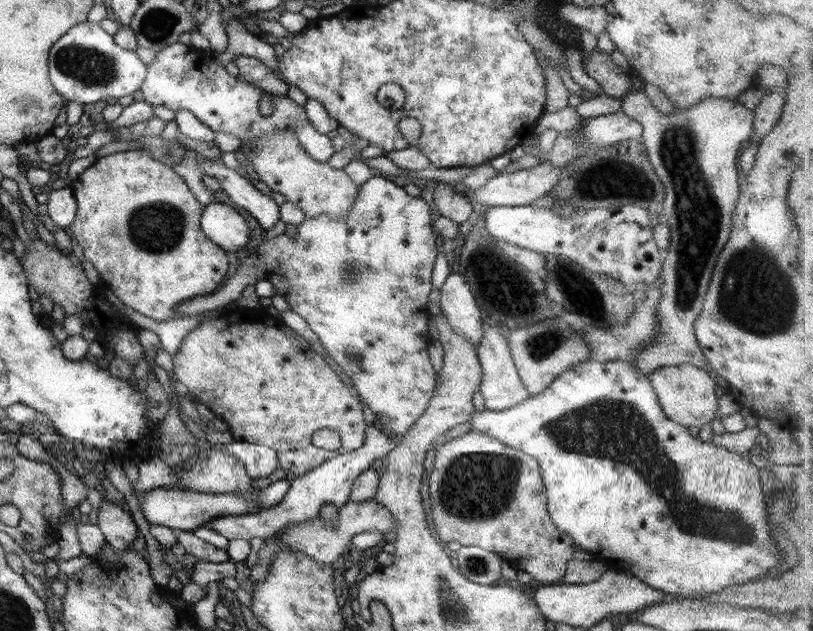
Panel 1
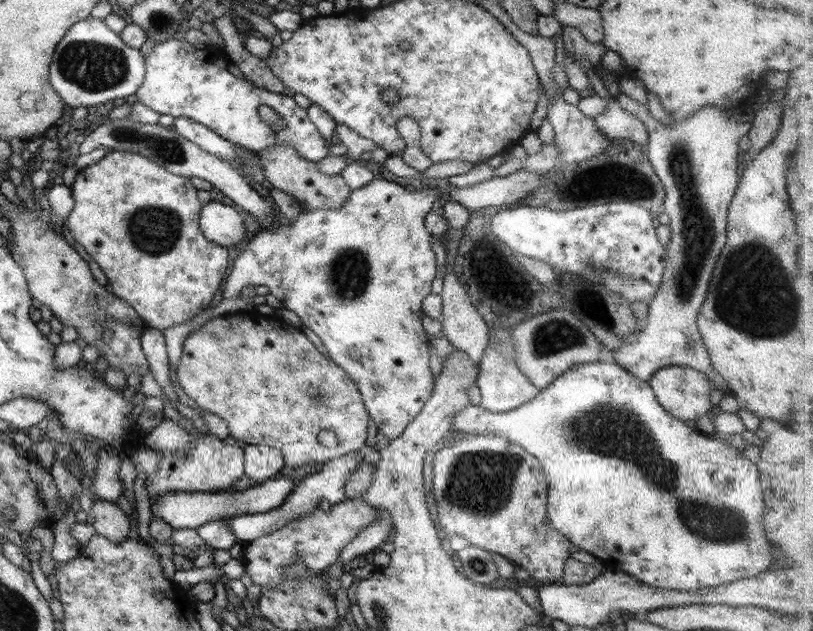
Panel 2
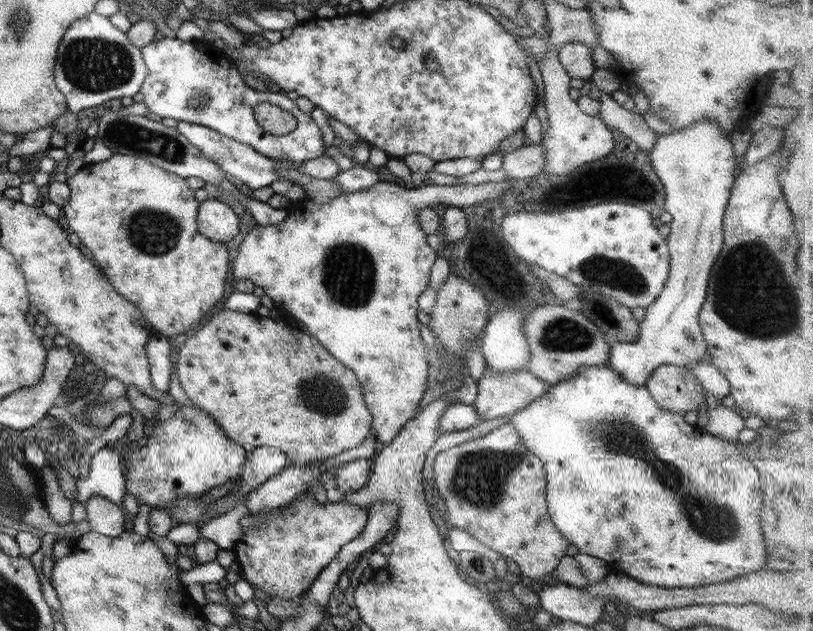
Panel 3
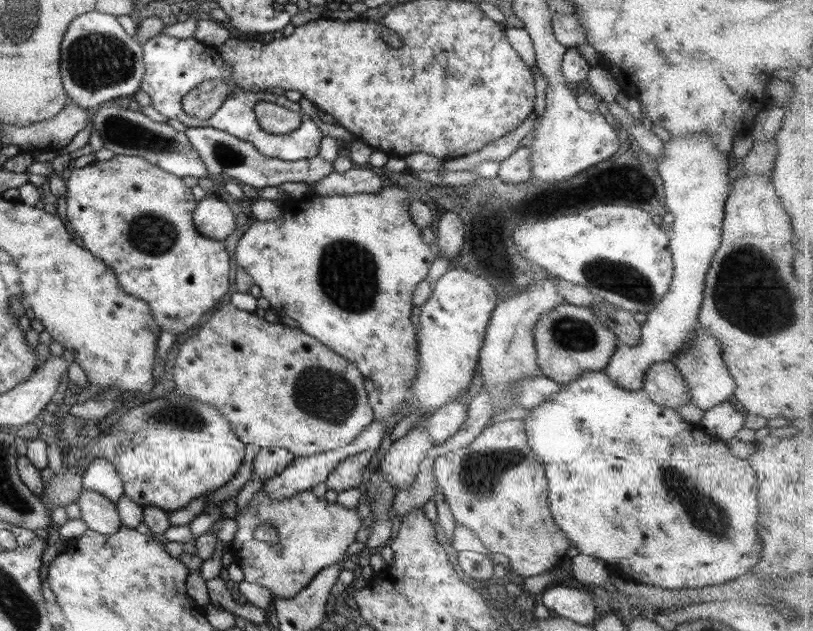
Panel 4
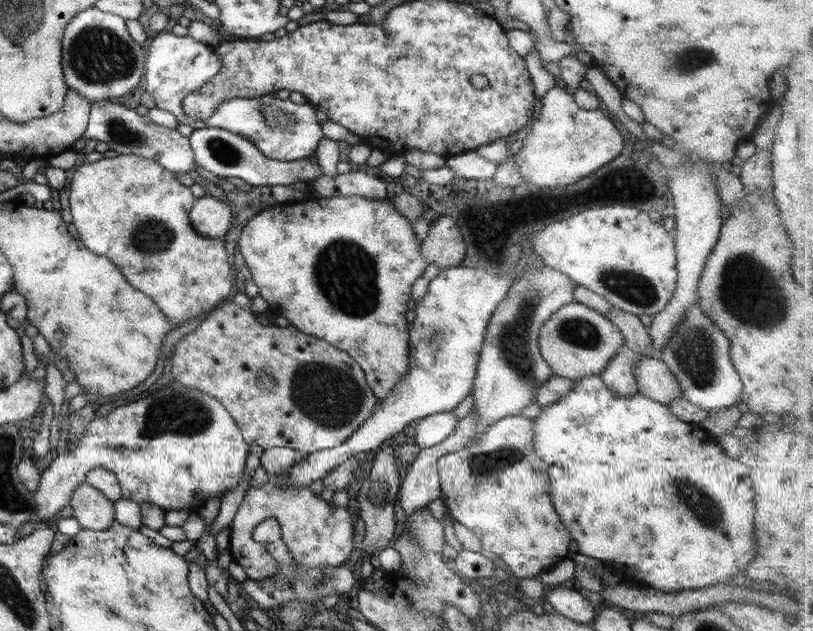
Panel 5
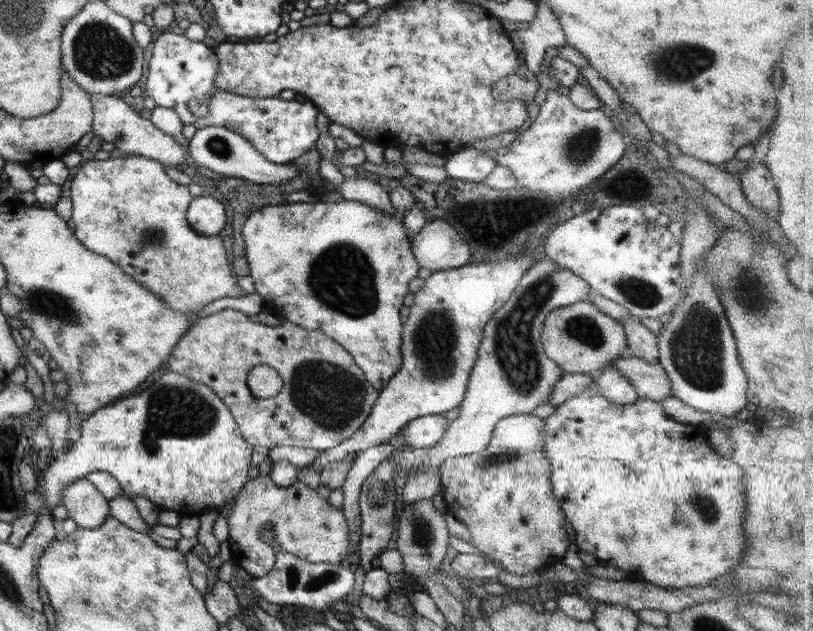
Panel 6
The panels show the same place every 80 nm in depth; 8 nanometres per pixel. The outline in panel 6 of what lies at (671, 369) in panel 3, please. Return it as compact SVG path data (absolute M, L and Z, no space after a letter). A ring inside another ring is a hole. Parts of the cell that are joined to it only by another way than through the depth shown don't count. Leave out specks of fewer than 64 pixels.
M619 358L610 364L636 390L639 399L661 403L671 396L671 382L658 362L649 362L639 358Z

